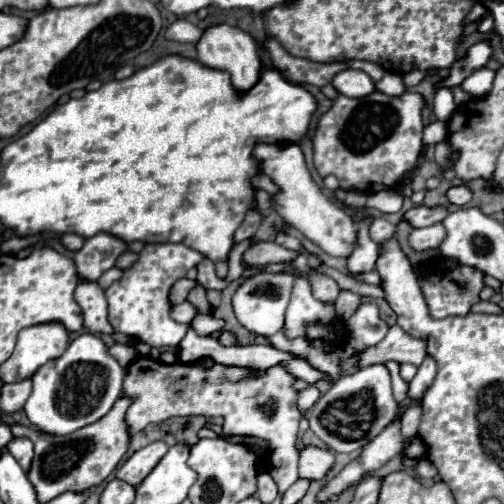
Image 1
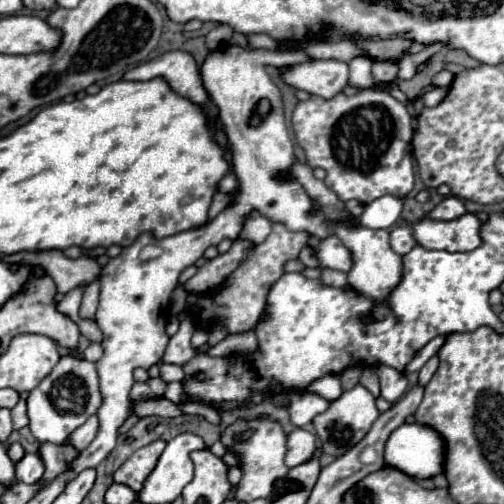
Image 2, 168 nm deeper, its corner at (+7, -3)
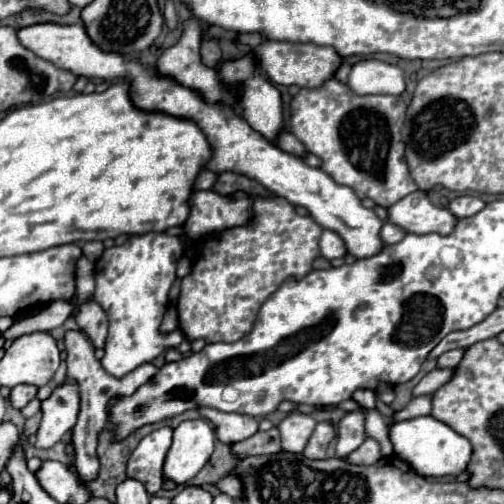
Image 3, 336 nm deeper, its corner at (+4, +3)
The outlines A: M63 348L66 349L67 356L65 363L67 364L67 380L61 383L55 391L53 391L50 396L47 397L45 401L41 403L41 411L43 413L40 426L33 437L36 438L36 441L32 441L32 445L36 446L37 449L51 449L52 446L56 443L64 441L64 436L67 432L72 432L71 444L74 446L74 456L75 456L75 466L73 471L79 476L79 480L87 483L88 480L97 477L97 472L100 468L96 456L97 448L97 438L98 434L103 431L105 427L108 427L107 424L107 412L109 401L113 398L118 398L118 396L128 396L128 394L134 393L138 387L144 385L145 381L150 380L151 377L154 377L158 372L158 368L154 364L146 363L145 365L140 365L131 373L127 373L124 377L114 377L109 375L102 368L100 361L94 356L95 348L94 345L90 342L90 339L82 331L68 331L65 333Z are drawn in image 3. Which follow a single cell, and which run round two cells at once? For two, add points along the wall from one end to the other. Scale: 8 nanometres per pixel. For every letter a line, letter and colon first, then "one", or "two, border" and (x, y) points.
A: two, border (68, 379), (76, 384), (79, 393), (78, 411), (71, 431)

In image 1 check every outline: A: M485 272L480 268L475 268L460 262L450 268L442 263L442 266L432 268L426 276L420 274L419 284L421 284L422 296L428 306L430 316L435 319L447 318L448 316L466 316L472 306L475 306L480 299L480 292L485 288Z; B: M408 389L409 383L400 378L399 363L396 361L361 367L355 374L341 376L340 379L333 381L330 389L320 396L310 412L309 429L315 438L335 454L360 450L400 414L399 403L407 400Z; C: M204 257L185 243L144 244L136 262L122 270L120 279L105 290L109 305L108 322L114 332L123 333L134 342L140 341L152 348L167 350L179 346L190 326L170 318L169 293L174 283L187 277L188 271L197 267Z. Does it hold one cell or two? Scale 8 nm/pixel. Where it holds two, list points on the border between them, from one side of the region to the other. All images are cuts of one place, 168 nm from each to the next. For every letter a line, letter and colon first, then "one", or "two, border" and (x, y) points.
A: one
B: two, border (383, 364), (390, 376), (393, 397), (398, 403)
C: one

